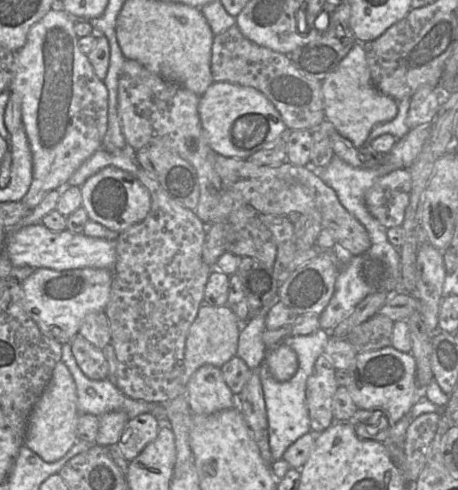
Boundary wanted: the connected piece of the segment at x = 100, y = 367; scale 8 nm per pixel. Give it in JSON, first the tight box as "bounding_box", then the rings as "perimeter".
{"bounding_box":[71,334,109,380],"perimeter":[[[79,334],[73,338],[71,346],[79,368],[88,378],[93,380],[109,378],[109,364],[103,350]]]}

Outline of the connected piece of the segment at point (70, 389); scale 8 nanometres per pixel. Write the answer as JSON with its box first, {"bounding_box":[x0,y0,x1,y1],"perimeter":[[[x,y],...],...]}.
{"bounding_box":[24,360,79,462],"perimeter":[[[60,360],[56,363],[47,386],[32,408],[24,444],[46,462],[59,460],[78,441],[77,420],[79,413],[74,379],[66,365]]]}

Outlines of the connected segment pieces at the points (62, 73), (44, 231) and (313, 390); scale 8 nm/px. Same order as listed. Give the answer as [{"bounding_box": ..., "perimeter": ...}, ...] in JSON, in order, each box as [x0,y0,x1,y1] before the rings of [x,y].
[{"bounding_box":[10,8,108,209],"perimeter":[[[52,8],[41,20],[36,22],[29,30],[25,45],[15,53],[14,60],[14,76],[10,84],[10,91],[14,92],[21,98],[22,105],[22,123],[27,134],[32,157],[33,157],[33,178],[31,186],[26,195],[20,200],[28,209],[34,209],[44,198],[44,196],[52,190],[63,190],[67,181],[72,174],[98,149],[103,145],[104,137],[108,127],[108,90],[103,82],[99,79],[90,63],[87,55],[85,55],[78,46],[79,37],[74,30],[74,22],[69,15],[61,8]]]},{"bounding_box":[5,223,117,272],"perimeter":[[[42,223],[26,226],[6,235],[5,250],[13,267],[30,266],[57,271],[104,268],[114,272],[117,261],[116,241],[89,237],[68,230],[52,231]]]},{"bounding_box":[306,353,338,434],"perimeter":[[[323,353],[315,361],[313,372],[306,382],[306,404],[310,418],[310,428],[318,434],[333,423],[332,398],[338,388],[336,369]]]}]

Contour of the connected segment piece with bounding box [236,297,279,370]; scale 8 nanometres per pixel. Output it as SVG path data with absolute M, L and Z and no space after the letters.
M276 297L271 303L264 305L255 312L251 318L242 325L237 356L240 357L250 369L259 369L265 361L268 348L262 340L262 334L266 330L265 320L268 311L279 301Z

